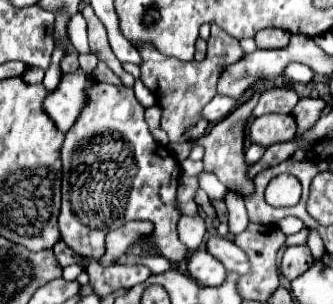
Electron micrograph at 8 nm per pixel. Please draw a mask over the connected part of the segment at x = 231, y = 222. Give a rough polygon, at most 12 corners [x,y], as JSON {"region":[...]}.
{"region":[[226,193],[230,235],[248,225],[240,193]]}

